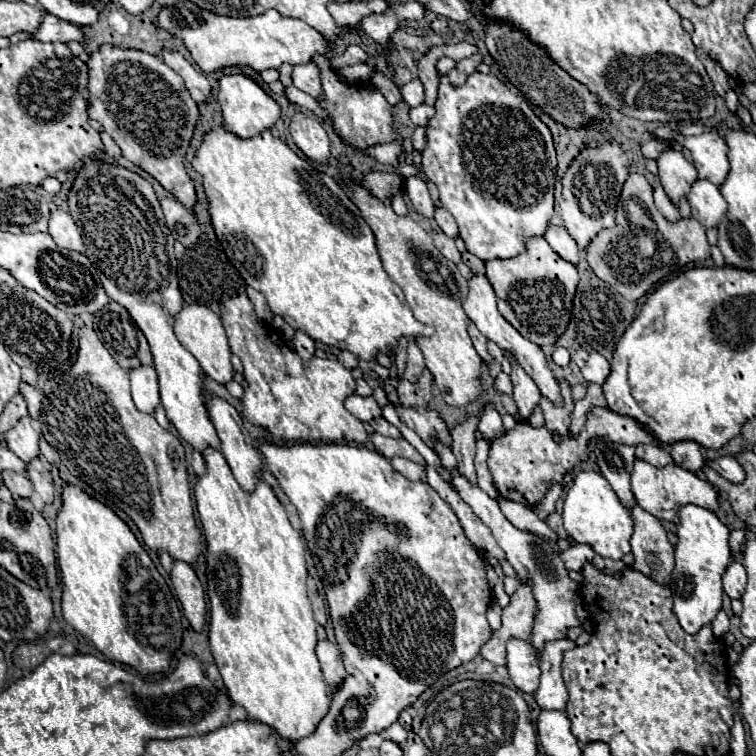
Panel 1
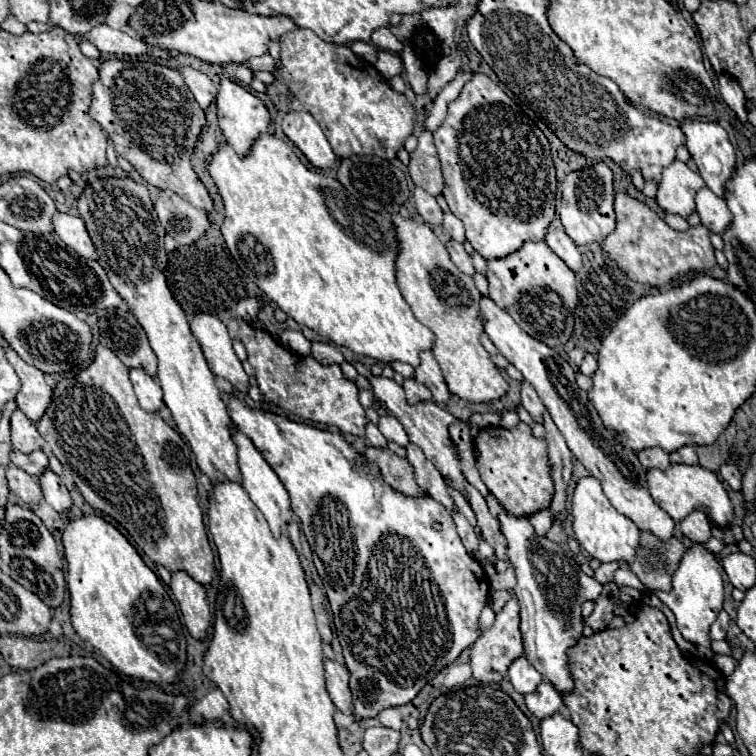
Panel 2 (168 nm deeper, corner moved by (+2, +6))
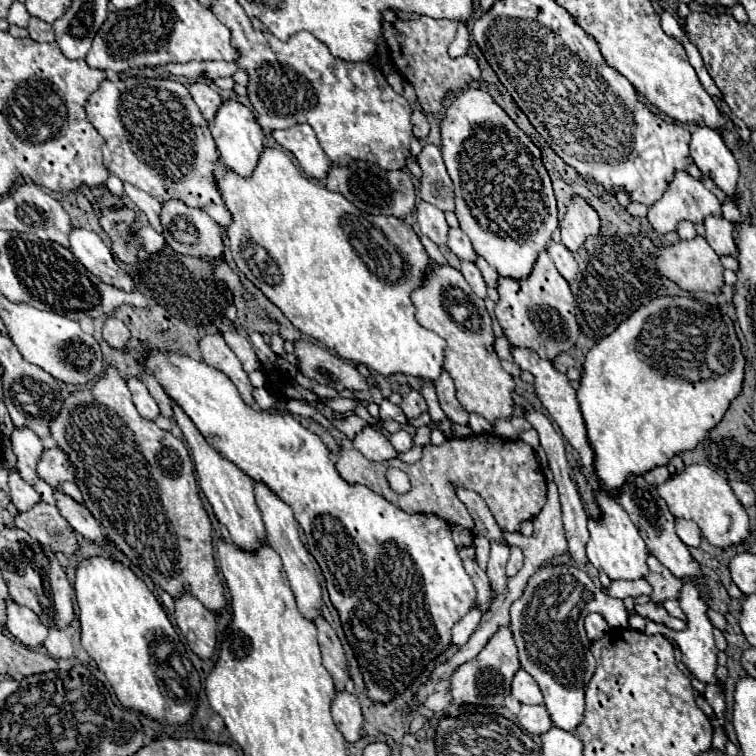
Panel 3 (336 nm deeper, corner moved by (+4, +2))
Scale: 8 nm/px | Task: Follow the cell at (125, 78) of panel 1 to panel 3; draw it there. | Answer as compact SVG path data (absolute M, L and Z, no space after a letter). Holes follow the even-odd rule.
M120 76L118 80L106 78L100 88L86 100L86 114L94 128L104 136L104 166L110 174L148 192L158 202L180 200L190 208L206 210L206 214L222 228L228 228L232 214L220 198L214 174L218 168L218 150L210 136L208 122L200 114L188 88L182 82L136 76Z

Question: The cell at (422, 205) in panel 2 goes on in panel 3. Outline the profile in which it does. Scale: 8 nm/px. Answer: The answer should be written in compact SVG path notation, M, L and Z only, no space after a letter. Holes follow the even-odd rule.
M418 202L418 228L438 246L444 246L448 240L450 228L444 220L444 212L428 202Z

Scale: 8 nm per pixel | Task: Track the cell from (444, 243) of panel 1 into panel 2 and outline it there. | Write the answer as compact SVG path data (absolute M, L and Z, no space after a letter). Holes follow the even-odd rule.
M450 240L450 242L446 244L446 248L448 248L448 254L450 254L452 262L456 264L456 268L458 268L460 272L464 272L464 274L468 274L468 276L472 276L472 274L476 272L476 270L474 270L474 266L472 266L470 256L466 254L466 250L464 250L464 246L462 246L460 242Z

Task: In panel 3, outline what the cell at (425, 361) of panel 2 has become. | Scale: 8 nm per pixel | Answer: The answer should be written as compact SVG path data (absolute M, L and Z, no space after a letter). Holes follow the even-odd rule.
M442 372L440 378L434 382L434 386L436 386L436 392L438 392L440 406L442 406L444 414L448 416L448 420L452 420L456 424L468 424L468 412L460 406L458 398L456 398L456 388L454 388L450 374Z

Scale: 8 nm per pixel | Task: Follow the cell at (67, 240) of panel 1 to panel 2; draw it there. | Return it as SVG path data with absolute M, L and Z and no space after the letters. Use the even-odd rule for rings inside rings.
M56 212L52 218L52 226L56 236L70 246L78 256L84 258L96 258L96 248L84 228L84 222L80 220L80 216L72 216L72 214L64 214L64 212Z

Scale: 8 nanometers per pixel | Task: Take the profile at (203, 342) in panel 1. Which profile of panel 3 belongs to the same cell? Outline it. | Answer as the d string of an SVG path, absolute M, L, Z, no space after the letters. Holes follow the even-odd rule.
M220 334L204 336L204 338L200 340L200 350L202 350L202 360L204 360L208 366L224 372L224 374L236 384L242 400L244 400L246 404L250 404L250 406L256 406L256 400L254 400L254 396L252 396L252 390L254 390L254 388L252 388L252 384L250 384L250 378L248 378L248 374L244 372L244 368L242 368L240 360L236 358L236 354L234 354L234 352L228 348L228 344L224 342L224 338L222 338Z

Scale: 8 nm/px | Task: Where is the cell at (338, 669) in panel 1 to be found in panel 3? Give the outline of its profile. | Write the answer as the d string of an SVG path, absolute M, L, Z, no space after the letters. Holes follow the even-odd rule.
M338 692L332 704L332 718L348 742L358 742L362 736L362 710L356 696Z

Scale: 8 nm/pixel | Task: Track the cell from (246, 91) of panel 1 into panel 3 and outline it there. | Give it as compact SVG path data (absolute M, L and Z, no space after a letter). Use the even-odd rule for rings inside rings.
M226 100L222 102L222 106L218 108L216 112L216 118L210 126L210 132L212 132L212 138L216 142L216 148L220 152L220 158L222 158L222 164L236 172L238 176L242 178L248 178L256 164L258 164L258 158L264 150L264 132L262 128L258 126L258 122L254 120L254 114L250 108L242 106L240 102L234 102L234 100Z

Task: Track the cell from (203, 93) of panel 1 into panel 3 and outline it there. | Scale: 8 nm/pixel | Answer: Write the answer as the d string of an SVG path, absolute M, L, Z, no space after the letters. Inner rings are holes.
M194 82L194 84L188 86L188 90L190 90L194 102L198 104L202 116L204 116L208 122L212 122L216 110L218 110L220 104L222 104L222 96L220 96L214 88L210 88L208 84L204 84L204 82Z

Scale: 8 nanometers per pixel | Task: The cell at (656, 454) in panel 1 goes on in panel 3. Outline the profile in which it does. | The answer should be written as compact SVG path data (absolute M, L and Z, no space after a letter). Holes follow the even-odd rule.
M658 466L658 468L654 468L654 470L650 470L650 472L644 474L644 480L646 480L648 484L652 484L652 486L664 484L668 478L670 478L670 474L668 474L666 466Z

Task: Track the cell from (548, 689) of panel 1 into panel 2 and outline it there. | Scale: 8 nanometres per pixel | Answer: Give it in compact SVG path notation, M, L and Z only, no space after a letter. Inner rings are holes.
M542 680L536 688L536 692L532 694L526 694L526 706L528 710L536 716L536 718L544 718L544 716L550 716L552 712L558 712L560 706L562 706L562 696L560 692L548 682L548 680Z

